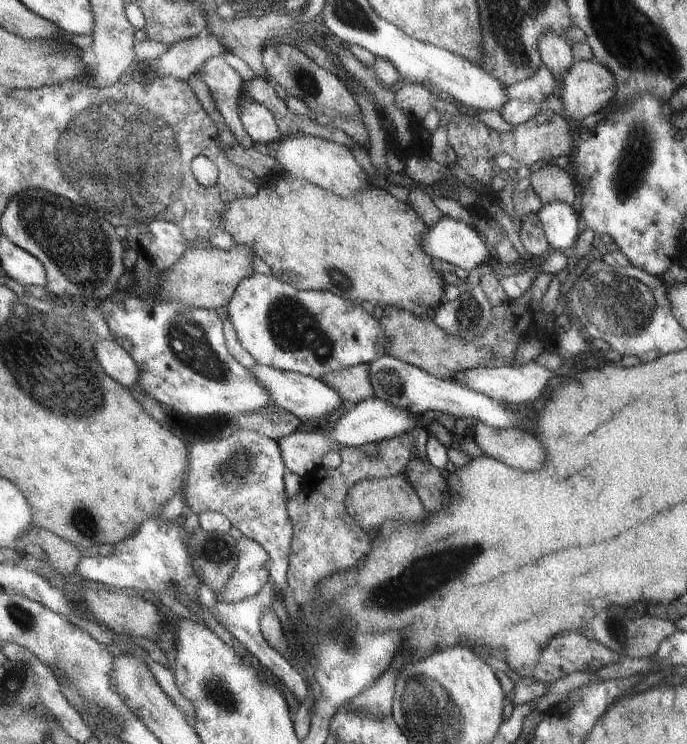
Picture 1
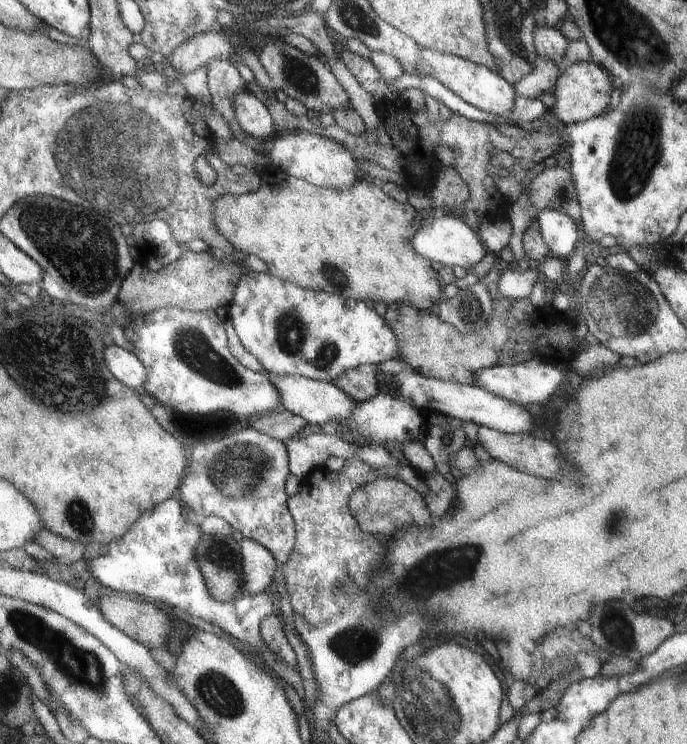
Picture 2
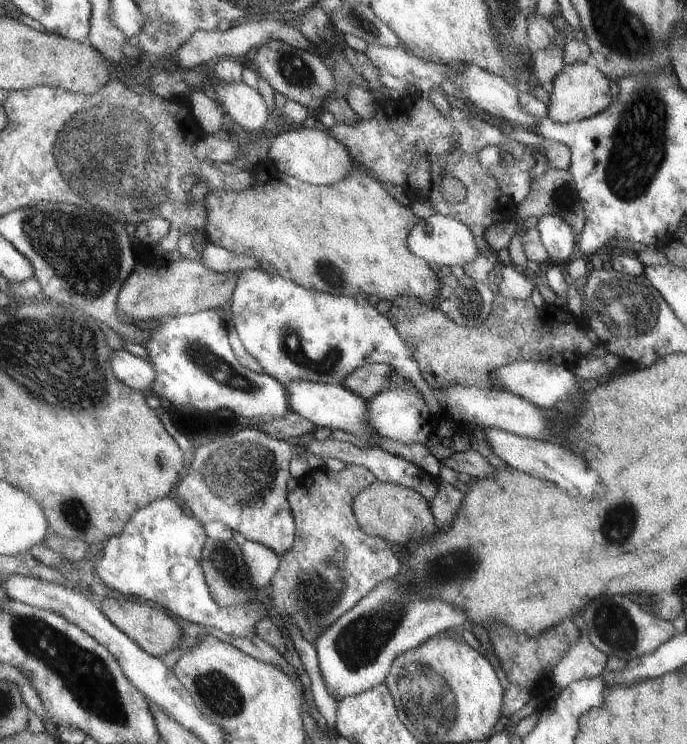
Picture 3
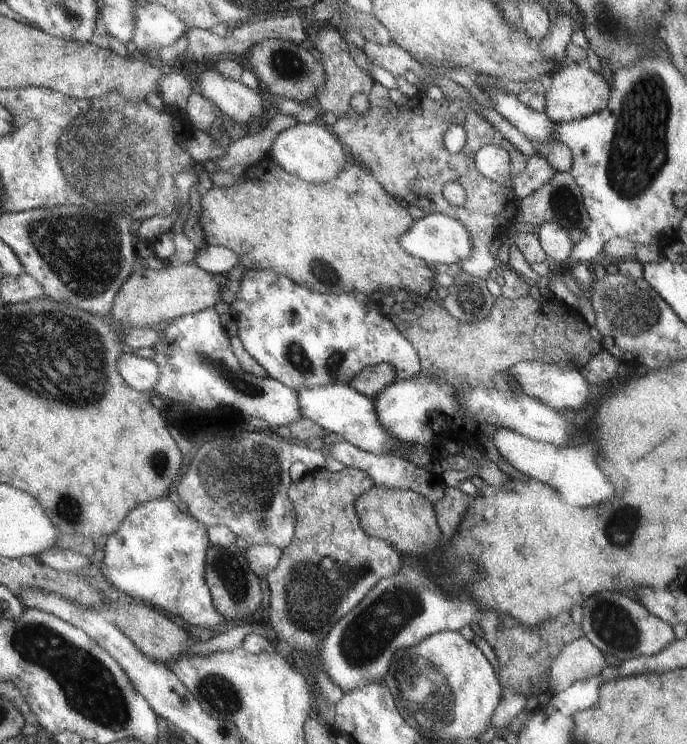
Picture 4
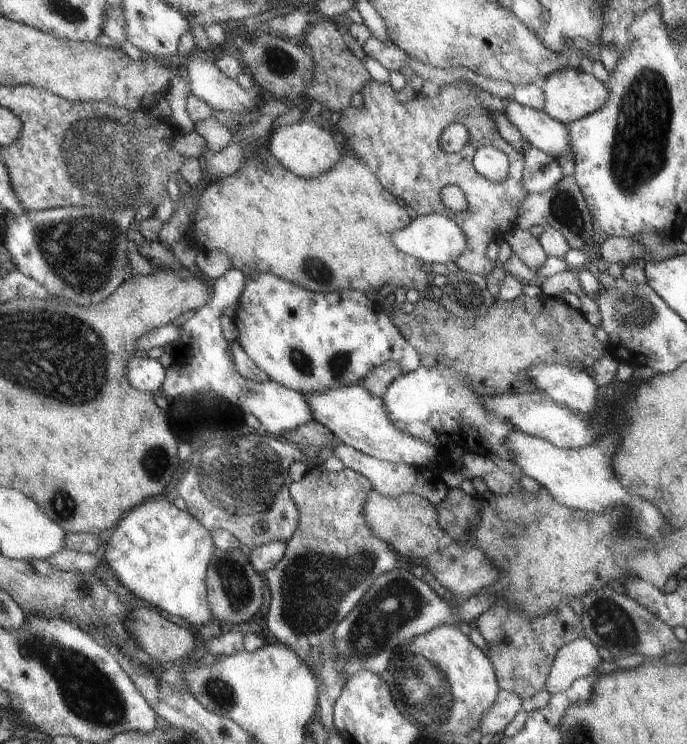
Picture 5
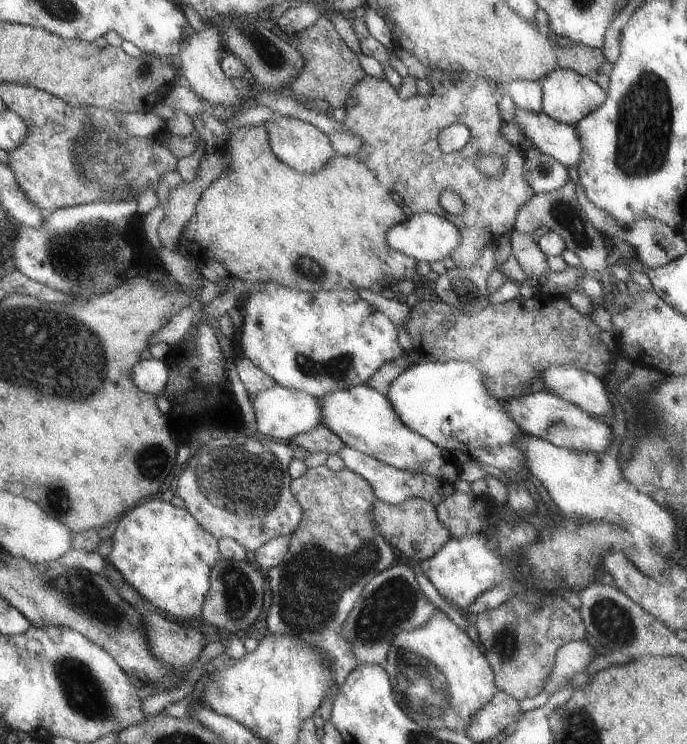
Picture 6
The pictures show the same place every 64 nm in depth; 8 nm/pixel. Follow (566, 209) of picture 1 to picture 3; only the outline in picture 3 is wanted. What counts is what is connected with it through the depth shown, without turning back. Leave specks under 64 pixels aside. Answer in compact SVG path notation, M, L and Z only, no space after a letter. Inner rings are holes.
M545 216L539 226L541 242L551 258L551 264L565 264L573 254L577 238L573 236L571 228L559 216Z

